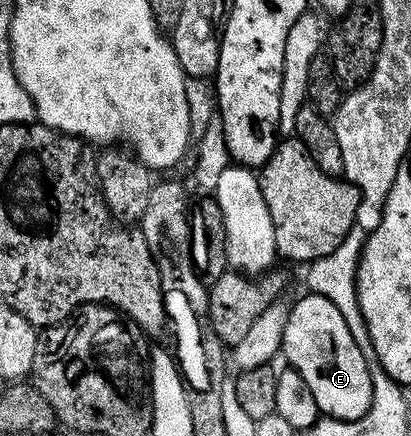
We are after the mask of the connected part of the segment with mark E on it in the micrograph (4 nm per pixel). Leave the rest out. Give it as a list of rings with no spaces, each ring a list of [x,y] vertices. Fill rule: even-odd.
[[[306,294],[299,301],[294,301],[291,304],[291,313],[289,318],[285,322],[285,334],[283,335],[283,347],[281,349],[282,359],[287,359],[286,363],[292,368],[296,368],[301,374],[301,378],[305,378],[305,386],[309,386],[309,390],[313,393],[313,398],[317,402],[320,413],[324,417],[332,420],[360,420],[369,410],[371,405],[371,399],[373,398],[373,382],[370,380],[370,365],[367,364],[365,356],[362,350],[357,346],[356,339],[350,334],[349,328],[345,324],[345,320],[341,316],[341,311],[337,310],[336,306],[333,306],[333,302],[327,297],[316,294]]]

